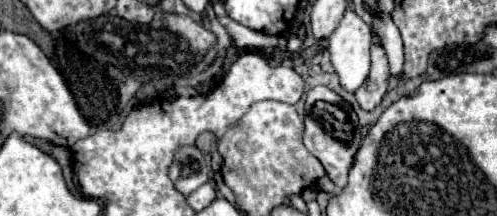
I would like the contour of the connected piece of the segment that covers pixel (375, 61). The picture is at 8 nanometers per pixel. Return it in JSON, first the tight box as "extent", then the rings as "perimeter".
{"extent":[355,32,391,110],"perimeter":[[[373,32],[373,38],[371,38],[371,72],[369,72],[365,84],[355,92],[355,98],[363,110],[373,110],[381,102],[381,98],[389,86],[389,76],[391,74],[389,74],[389,62],[387,62],[385,48],[381,44],[379,34]]]}

